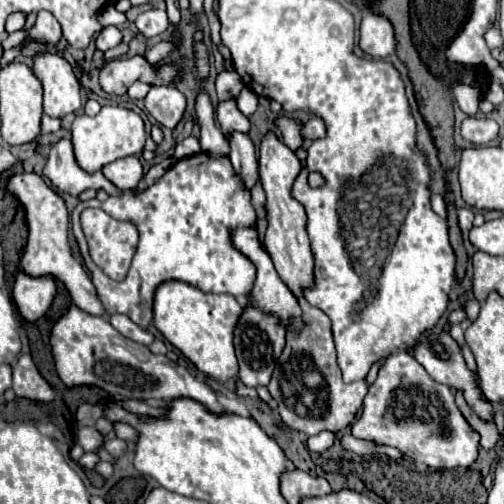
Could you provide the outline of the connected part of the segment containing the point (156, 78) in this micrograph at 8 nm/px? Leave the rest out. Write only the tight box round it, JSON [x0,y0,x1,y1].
[100,56,180,96]

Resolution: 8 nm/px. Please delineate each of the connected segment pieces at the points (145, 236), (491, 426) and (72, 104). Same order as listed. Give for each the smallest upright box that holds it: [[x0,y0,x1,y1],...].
[[72,152,256,328],[456,390,500,450],[32,52,80,118]]

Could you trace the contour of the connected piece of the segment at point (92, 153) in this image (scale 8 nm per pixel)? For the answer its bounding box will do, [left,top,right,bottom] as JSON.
[72,106,146,172]

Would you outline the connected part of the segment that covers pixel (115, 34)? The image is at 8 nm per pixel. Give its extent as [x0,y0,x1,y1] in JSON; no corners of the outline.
[96,26,122,52]

